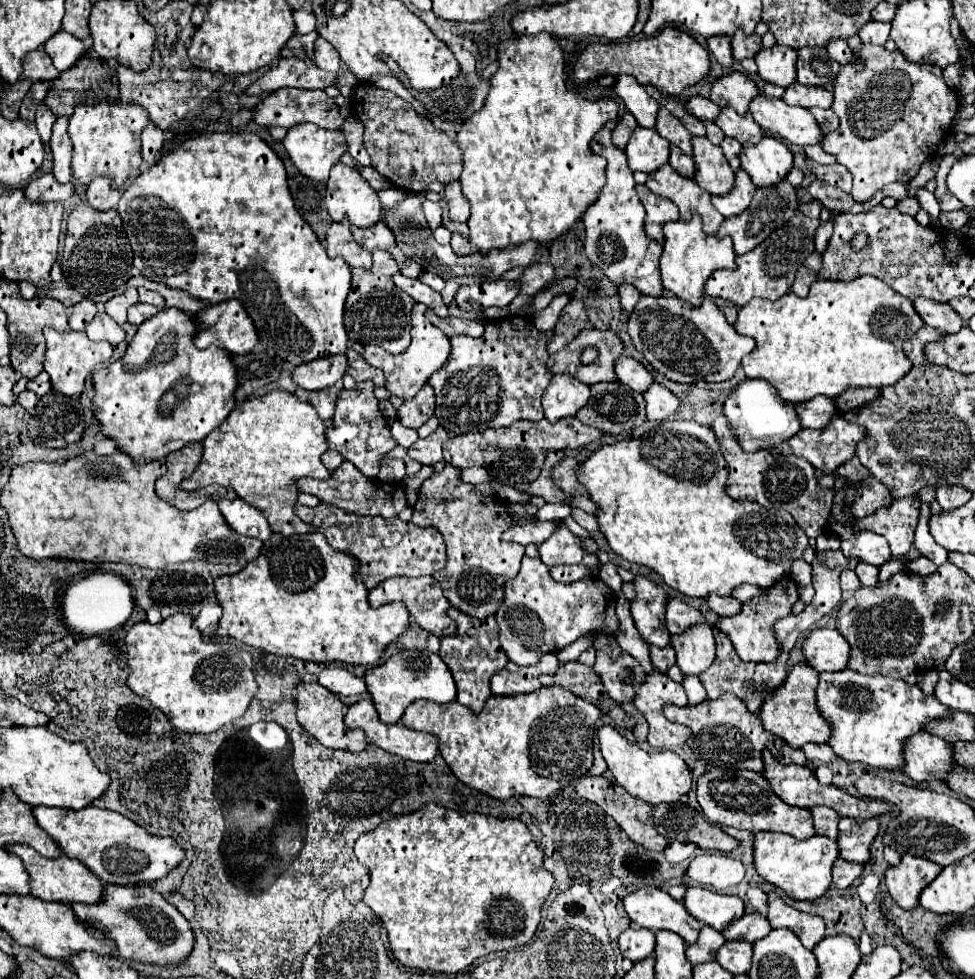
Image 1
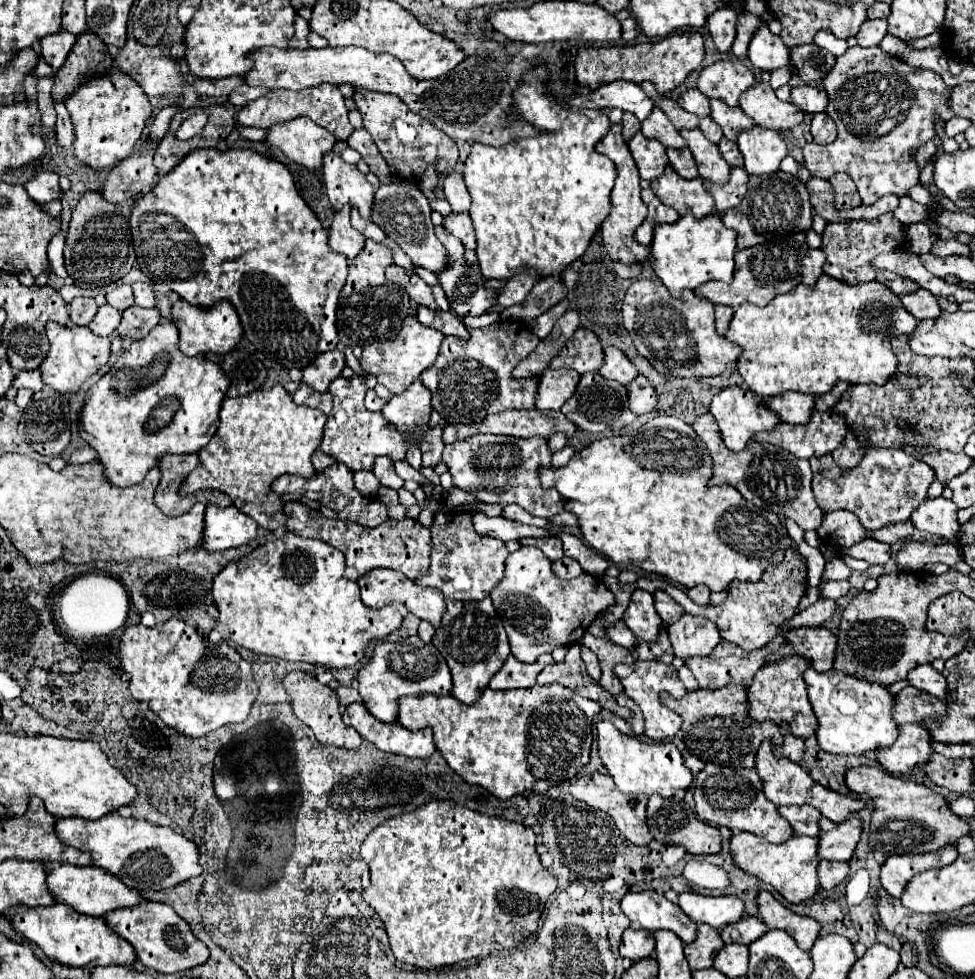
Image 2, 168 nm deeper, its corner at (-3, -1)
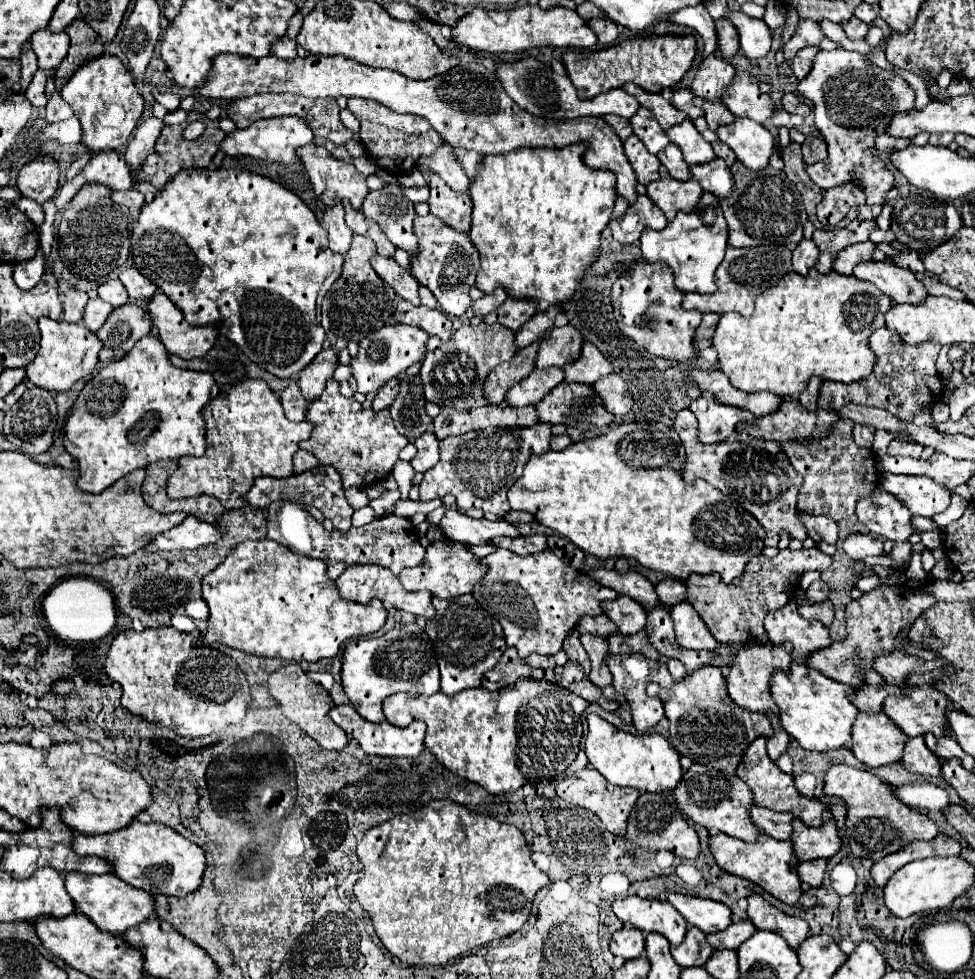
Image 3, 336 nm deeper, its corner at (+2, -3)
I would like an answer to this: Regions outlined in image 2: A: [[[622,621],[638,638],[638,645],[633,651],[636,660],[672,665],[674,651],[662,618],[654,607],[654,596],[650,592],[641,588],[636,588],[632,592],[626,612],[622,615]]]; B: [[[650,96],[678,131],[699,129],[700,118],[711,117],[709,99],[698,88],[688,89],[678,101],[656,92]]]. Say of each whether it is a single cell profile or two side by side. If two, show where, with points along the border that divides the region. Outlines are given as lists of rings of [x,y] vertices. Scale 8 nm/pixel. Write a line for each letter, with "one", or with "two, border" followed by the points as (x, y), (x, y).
A: two, border (664, 628), (656, 640), (639, 641)
B: two, border (678, 101), (680, 105), (699, 119)

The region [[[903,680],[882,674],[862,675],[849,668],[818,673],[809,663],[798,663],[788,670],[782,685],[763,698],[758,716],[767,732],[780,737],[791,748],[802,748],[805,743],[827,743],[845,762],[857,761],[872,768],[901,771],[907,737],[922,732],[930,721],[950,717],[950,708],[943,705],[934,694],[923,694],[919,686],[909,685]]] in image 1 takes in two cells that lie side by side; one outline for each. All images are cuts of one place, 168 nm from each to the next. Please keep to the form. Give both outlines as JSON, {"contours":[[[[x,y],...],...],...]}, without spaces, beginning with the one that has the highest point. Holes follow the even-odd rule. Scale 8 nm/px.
{"contours":[[[[809,663],[792,666],[782,685],[763,698],[762,707],[758,711],[761,725],[767,732],[783,739],[791,748],[802,748],[805,743],[827,743],[832,729],[817,709],[815,689],[818,684],[819,673]]],[[[849,668],[819,673],[819,684],[815,689],[816,705],[832,729],[827,745],[831,746],[840,759],[848,763],[857,761],[872,768],[901,771],[904,761],[903,748],[907,737],[922,732],[930,721],[950,717],[950,708],[943,705],[934,694],[923,694],[919,686],[909,685],[903,680],[882,676],[882,674],[862,675]]]]}

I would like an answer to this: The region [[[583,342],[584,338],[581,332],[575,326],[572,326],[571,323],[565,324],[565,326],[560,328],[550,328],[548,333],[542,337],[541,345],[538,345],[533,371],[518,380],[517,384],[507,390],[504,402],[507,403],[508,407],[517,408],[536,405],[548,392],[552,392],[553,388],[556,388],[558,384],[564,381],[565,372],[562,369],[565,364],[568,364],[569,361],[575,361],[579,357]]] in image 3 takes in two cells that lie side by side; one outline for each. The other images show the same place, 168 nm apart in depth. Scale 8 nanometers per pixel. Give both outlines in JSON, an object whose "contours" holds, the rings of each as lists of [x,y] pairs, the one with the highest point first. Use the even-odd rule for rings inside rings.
{"contours":[[[[571,323],[560,328],[550,328],[541,339],[534,367],[545,369],[549,367],[564,368],[569,361],[579,357],[584,338]]],[[[534,368],[529,375],[518,380],[517,384],[507,390],[504,402],[507,403],[508,407],[513,408],[536,405],[542,397],[561,384],[564,378],[565,372],[562,371],[562,368]]]]}

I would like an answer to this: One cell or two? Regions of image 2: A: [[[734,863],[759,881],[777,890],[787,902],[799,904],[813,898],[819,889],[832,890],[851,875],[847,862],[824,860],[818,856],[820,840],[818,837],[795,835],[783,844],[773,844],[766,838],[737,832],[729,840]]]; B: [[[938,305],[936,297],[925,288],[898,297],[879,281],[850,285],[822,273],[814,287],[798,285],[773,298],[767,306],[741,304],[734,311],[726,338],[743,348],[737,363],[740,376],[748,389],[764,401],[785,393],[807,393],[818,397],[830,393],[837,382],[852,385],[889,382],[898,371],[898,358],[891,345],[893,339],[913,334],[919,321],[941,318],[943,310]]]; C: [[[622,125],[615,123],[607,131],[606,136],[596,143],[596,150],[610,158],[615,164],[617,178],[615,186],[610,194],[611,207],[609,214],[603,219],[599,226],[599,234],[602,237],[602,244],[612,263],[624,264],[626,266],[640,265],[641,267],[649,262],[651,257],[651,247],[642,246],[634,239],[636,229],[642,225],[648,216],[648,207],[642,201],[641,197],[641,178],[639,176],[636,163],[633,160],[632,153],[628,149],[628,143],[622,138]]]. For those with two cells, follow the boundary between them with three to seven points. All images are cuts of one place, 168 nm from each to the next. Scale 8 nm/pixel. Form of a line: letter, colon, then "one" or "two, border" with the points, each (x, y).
A: two, border (821, 859), (817, 866), (817, 877), (821, 888)
B: two, border (900, 297), (901, 303), (919, 320)
C: one

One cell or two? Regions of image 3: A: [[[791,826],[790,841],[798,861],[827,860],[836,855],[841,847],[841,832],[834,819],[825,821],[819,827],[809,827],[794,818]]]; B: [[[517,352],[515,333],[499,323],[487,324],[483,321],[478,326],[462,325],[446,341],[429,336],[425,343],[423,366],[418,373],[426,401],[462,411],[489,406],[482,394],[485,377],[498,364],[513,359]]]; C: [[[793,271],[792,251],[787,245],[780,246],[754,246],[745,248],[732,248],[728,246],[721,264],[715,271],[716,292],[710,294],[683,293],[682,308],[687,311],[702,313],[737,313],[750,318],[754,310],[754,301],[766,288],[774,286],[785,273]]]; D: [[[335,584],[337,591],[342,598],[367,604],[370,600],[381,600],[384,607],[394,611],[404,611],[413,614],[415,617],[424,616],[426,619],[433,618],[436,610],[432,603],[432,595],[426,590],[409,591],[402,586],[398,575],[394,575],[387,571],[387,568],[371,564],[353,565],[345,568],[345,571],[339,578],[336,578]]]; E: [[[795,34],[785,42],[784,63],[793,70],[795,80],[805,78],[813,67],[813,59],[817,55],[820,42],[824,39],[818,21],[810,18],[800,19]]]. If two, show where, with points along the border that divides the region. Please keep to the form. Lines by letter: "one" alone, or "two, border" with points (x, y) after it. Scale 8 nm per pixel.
A: one
B: one
C: one
D: one
E: two, border (817, 47), (815, 45), (801, 47), (794, 54), (788, 65)

